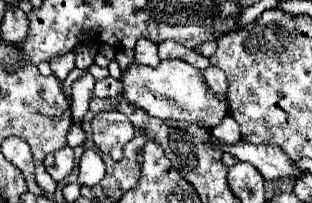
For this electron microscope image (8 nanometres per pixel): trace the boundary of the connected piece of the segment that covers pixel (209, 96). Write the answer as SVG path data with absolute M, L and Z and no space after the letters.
M165 60L157 68L133 64L127 72L123 72L121 80L125 86L123 98L161 120L185 120L189 124L211 130L219 126L229 114L227 100L217 98L209 88L205 76L185 60Z

